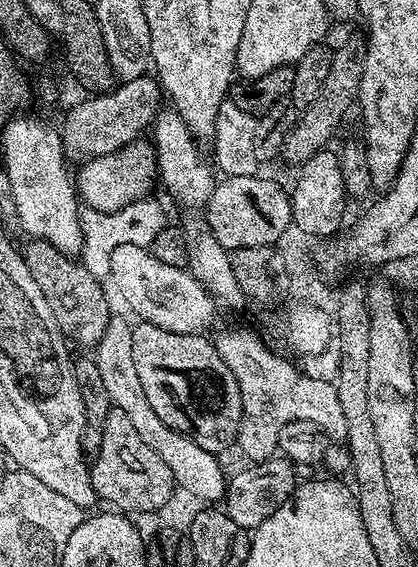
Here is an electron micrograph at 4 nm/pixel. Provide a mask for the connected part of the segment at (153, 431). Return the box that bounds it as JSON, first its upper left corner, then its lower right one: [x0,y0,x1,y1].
[95,317,227,504]

